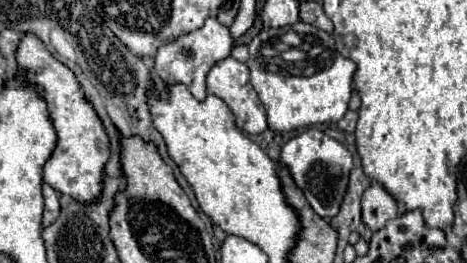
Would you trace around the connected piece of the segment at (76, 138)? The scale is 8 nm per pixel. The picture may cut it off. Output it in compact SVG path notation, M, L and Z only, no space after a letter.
M25 33L21 37L17 49L17 67L27 71L29 79L39 87L59 135L57 147L43 167L43 181L49 183L57 193L69 195L83 205L97 203L103 193L105 163L109 161L109 137L95 107L85 97L81 83L77 81L75 73L57 61L33 33Z

